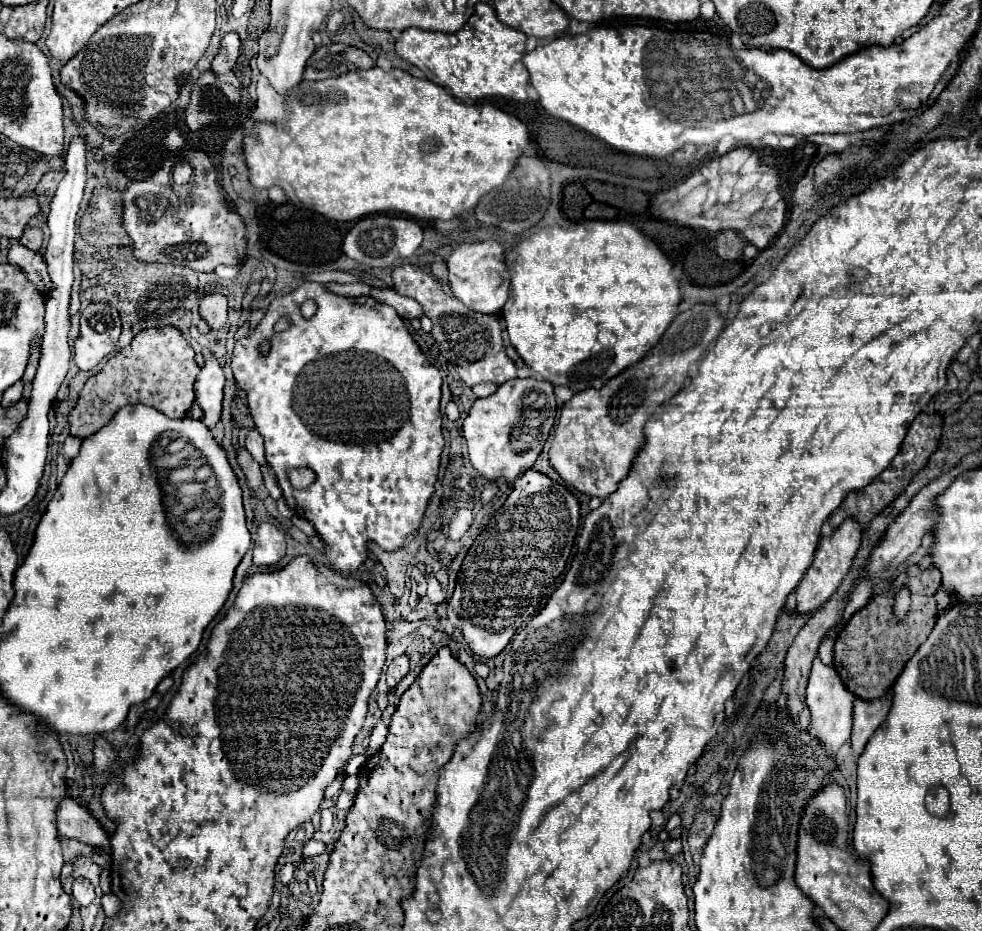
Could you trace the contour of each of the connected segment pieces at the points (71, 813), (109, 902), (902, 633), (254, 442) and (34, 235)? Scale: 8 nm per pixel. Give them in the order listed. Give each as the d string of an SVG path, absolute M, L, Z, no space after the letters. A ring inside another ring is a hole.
M69 797L57 809L57 831L63 837L79 839L91 847L109 849L109 835L85 807Z
M107 893L101 897L101 907L105 911L105 915L113 915L119 913L119 899L113 893Z
M913 565L905 573L899 573L895 577L895 585L889 593L873 597L865 605L865 609L859 609L839 631L835 639L833 667L837 669L841 681L853 695L857 695L859 699L879 699L889 691L889 687L903 671L905 663L929 637L937 621L937 605L933 593L937 591L939 585L941 585L941 571L937 567L921 571L917 565ZM899 587L907 587L911 593L911 607L903 621L895 619L893 615L895 593L899 591Z
M251 429L251 431L247 433L245 447L247 447L247 451L253 455L253 459L255 459L259 465L265 463L265 455L263 455L263 437L261 437L259 431Z
M27 227L23 231L23 237L19 239L23 245L27 245L29 249L33 251L39 251L41 249L41 243L43 243L43 231L39 227Z

